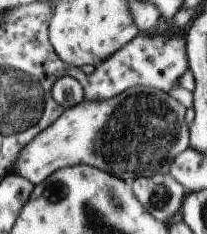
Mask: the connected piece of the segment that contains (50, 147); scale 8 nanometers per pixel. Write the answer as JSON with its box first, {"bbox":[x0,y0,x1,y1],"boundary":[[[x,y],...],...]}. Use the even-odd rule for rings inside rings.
{"bbox":[16,87,189,185],"boundary":[[[152,87],[124,90],[110,100],[82,100],[26,144],[16,172],[32,184],[44,182],[63,168],[92,165],[131,185],[137,178],[166,174],[176,156],[189,147],[186,110],[168,92]]]}

